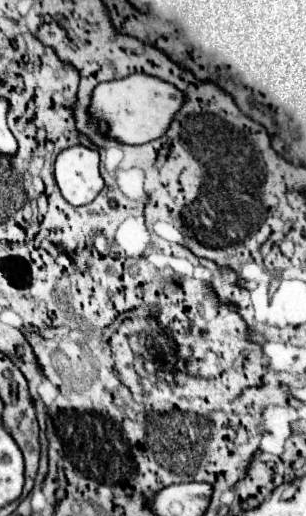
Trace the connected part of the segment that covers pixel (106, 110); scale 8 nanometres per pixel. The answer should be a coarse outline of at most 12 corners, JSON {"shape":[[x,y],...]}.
{"shape":[[134,73],[100,83],[90,115],[110,137],[164,137],[184,93]]}

